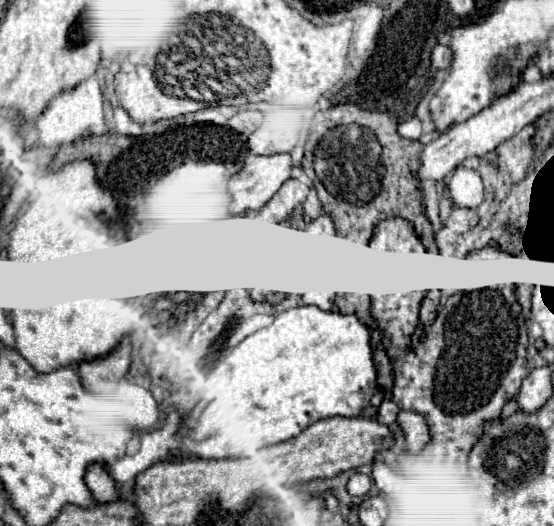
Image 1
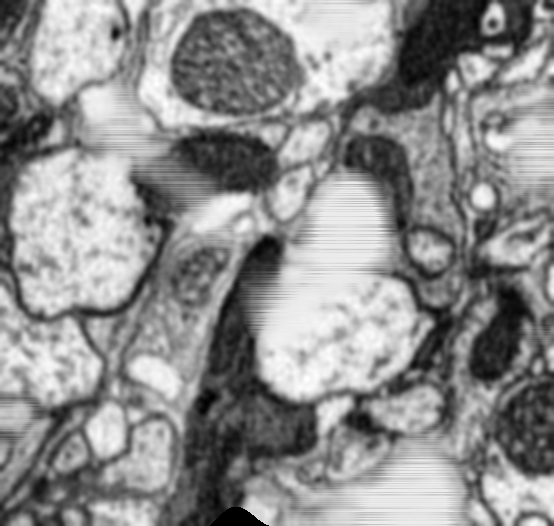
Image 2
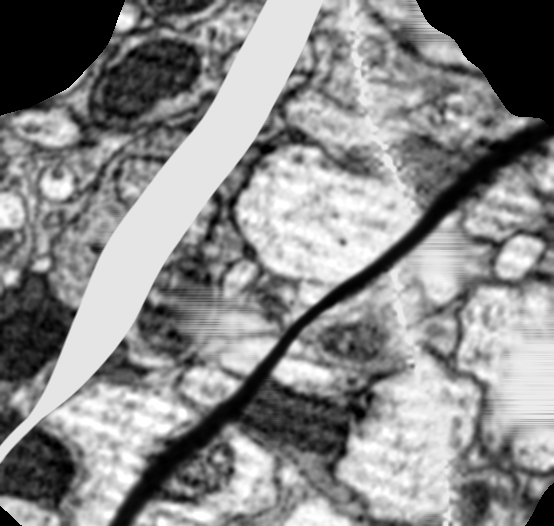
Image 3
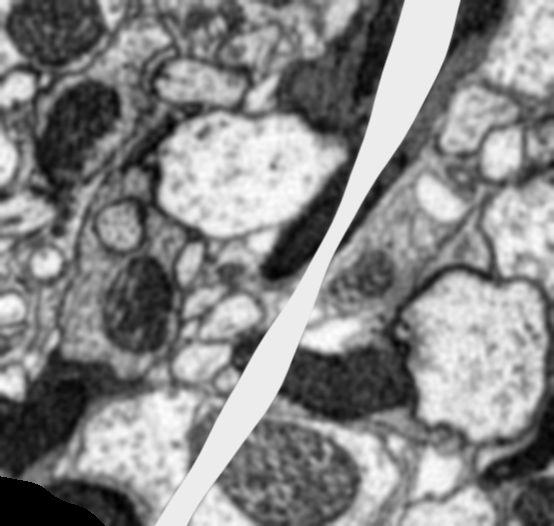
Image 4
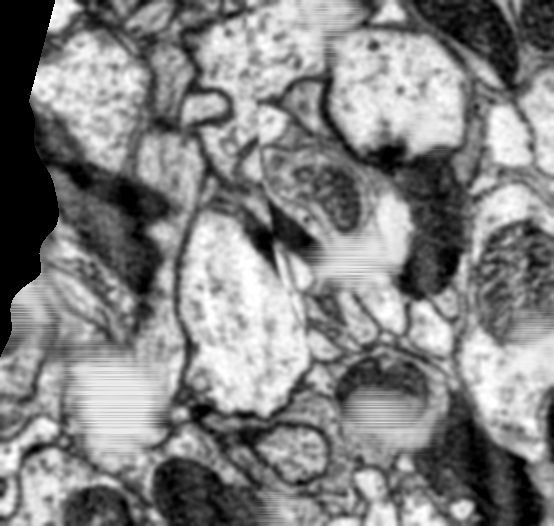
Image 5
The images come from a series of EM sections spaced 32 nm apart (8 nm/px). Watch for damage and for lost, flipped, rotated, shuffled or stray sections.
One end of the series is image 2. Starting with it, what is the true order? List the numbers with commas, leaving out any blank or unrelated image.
2, 4, 3, 5, 1

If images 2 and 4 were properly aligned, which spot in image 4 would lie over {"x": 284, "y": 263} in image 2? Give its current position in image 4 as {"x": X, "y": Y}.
{"x": 260, "y": 256}

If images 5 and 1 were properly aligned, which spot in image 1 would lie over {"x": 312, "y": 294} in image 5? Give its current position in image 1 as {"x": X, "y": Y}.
{"x": 274, "y": 308}

